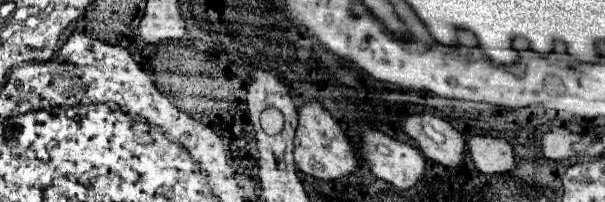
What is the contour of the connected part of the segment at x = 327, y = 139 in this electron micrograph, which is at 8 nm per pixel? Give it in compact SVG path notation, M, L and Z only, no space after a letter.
M316 100L304 104L304 108L300 110L298 130L296 130L296 140L294 140L294 160L304 174L314 176L324 182L340 180L356 172L358 168L358 156L350 144L348 134L342 130L338 122L334 122L330 112L324 110Z

